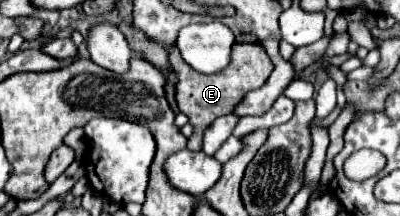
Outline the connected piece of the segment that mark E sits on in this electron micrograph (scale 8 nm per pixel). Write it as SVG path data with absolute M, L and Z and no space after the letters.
M235 44L231 66L227 66L227 70L221 70L219 74L199 74L197 70L191 70L191 66L187 66L187 62L183 62L179 58L177 48L171 50L171 54L169 54L169 66L173 68L173 72L177 76L177 84L175 84L177 106L183 114L187 114L189 122L195 128L187 142L189 150L201 150L201 138L203 138L203 132L207 130L207 126L215 118L231 114L235 110L235 106L239 102L243 102L245 94L261 88L267 82L269 74L273 72L273 64L267 58L267 52L261 44Z

